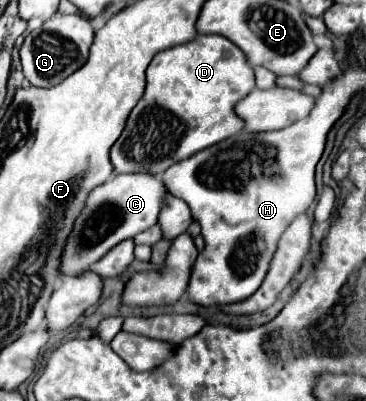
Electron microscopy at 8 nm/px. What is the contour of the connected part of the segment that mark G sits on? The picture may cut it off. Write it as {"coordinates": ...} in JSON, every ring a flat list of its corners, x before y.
{"coordinates":[[57,16,47,20,39,34,31,32,27,34,23,46,21,46,21,64,23,74,31,82,31,86,37,88,51,88,61,84,67,76,77,72,89,56,89,46,93,42,93,28,85,16]]}

